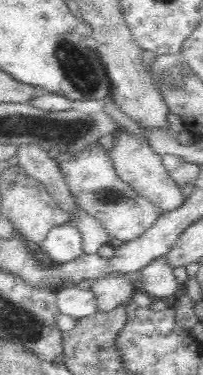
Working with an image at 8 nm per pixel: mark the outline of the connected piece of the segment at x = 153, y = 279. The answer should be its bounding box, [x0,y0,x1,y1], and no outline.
[138,257,181,301]

